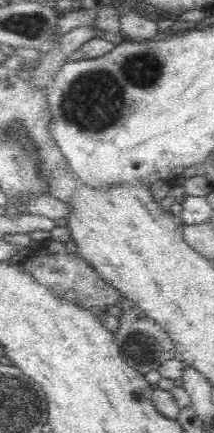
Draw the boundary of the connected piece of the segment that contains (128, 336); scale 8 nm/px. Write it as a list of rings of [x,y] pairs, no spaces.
[[[117,307],[113,313],[119,318],[119,327],[114,333],[115,343],[119,346],[119,354],[125,364],[132,367],[139,375],[145,377],[149,371],[157,371],[161,363],[167,359],[176,357],[176,349],[171,338],[143,311],[135,307],[131,307],[131,309]]]

